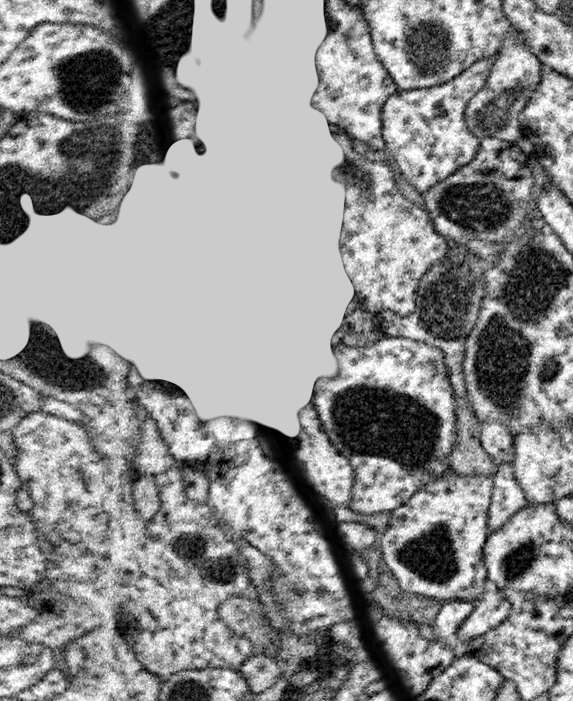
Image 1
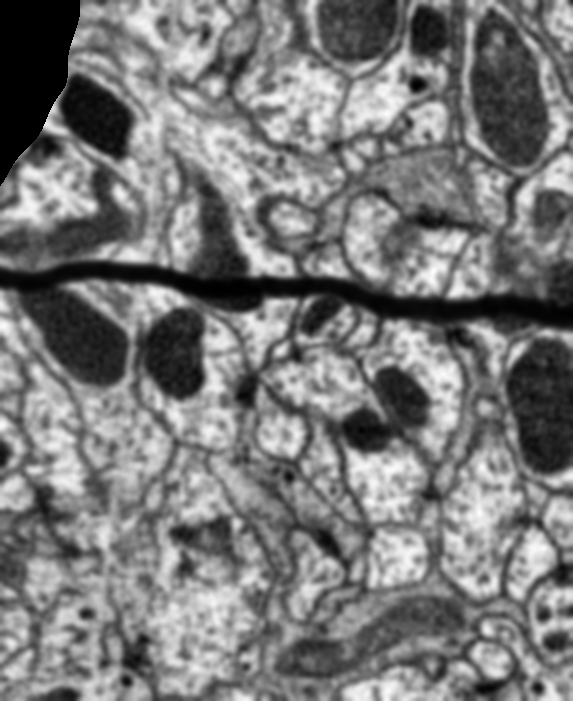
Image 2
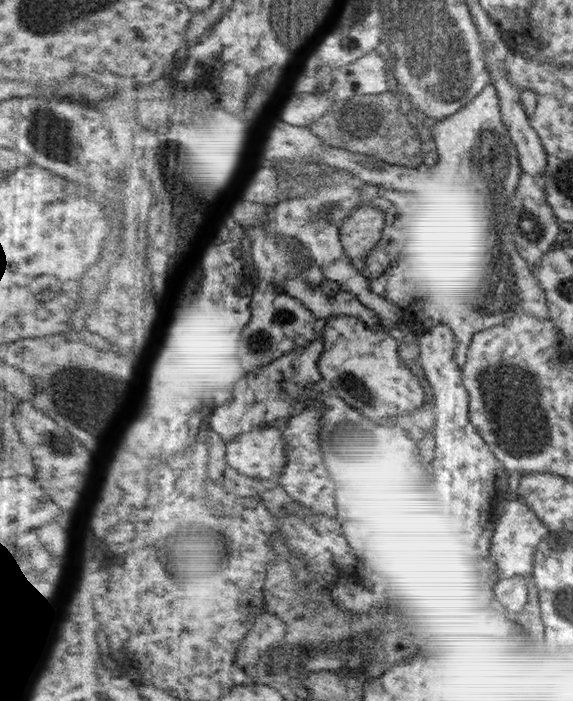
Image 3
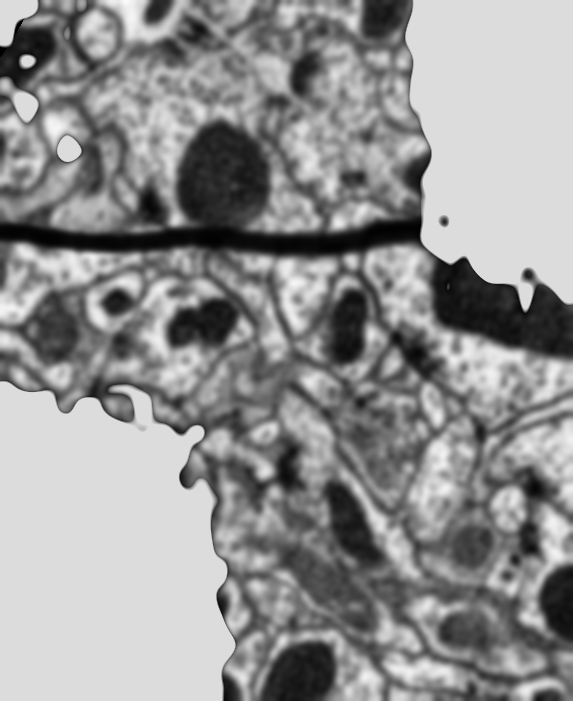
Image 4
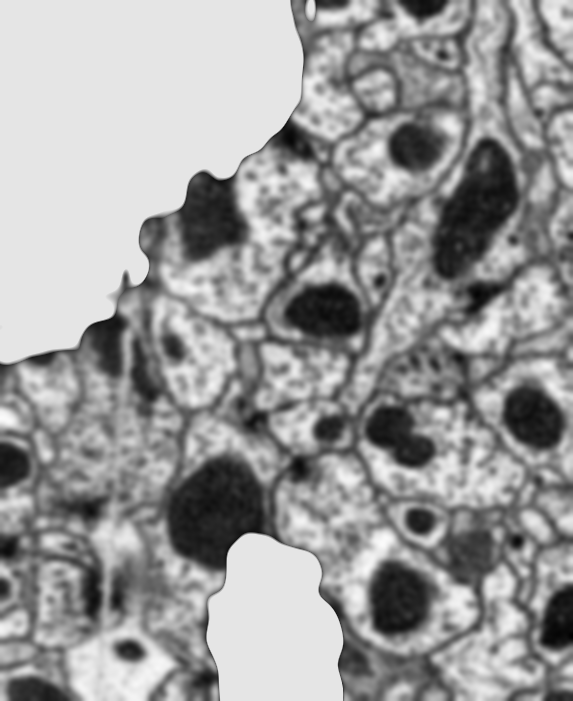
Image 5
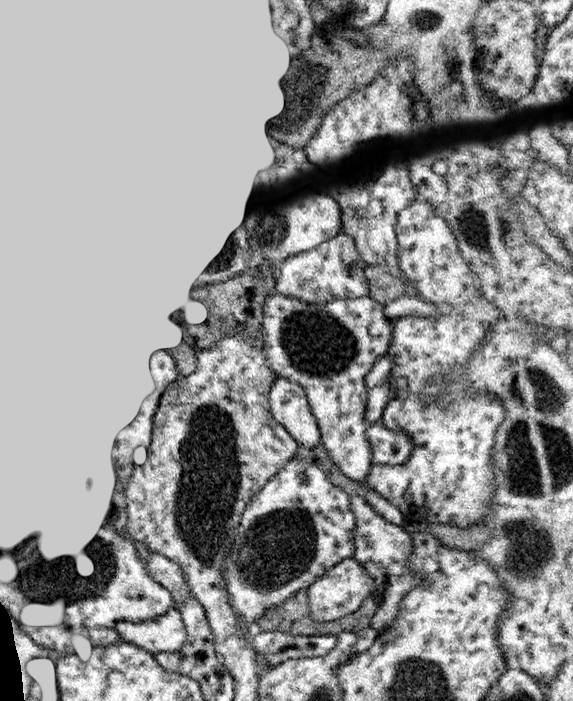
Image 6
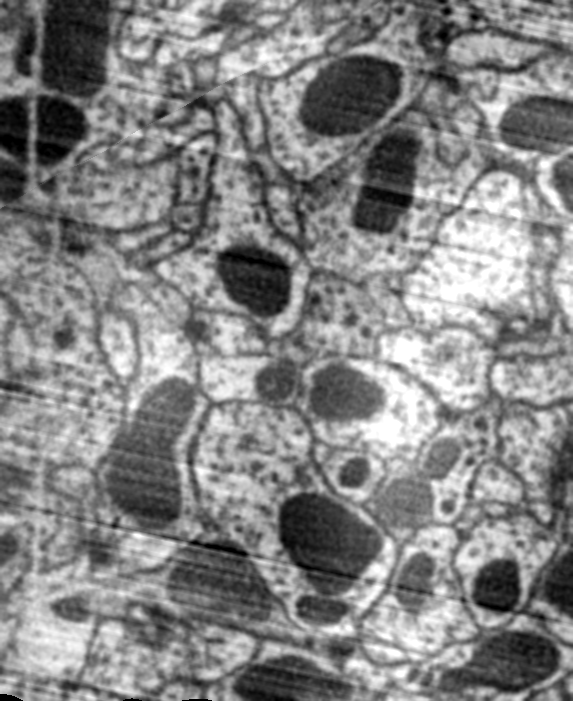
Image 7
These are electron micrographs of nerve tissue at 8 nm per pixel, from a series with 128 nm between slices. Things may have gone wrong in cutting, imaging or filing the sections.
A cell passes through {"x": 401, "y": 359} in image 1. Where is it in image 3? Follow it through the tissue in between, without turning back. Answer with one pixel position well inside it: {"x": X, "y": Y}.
{"x": 361, "y": 365}

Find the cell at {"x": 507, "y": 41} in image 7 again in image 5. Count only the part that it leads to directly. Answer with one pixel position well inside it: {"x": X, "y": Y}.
{"x": 546, "y": 98}

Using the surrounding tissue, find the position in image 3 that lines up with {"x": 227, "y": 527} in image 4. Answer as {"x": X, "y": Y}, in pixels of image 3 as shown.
{"x": 505, "y": 323}

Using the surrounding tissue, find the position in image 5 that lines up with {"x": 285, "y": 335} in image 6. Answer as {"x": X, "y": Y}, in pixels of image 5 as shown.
{"x": 356, "y": 332}

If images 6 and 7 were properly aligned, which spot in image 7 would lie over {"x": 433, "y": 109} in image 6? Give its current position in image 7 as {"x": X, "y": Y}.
{"x": 79, "y": 533}

